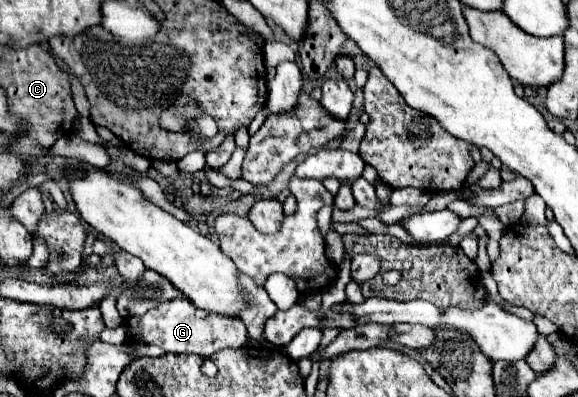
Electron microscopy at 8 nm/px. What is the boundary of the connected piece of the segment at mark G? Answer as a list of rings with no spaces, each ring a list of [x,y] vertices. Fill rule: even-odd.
[[[174,299],[160,303],[138,319],[138,343],[158,345],[166,353],[196,353],[200,357],[210,357],[220,349],[238,349],[248,343],[248,331],[238,317],[214,315],[194,307],[188,299]]]

